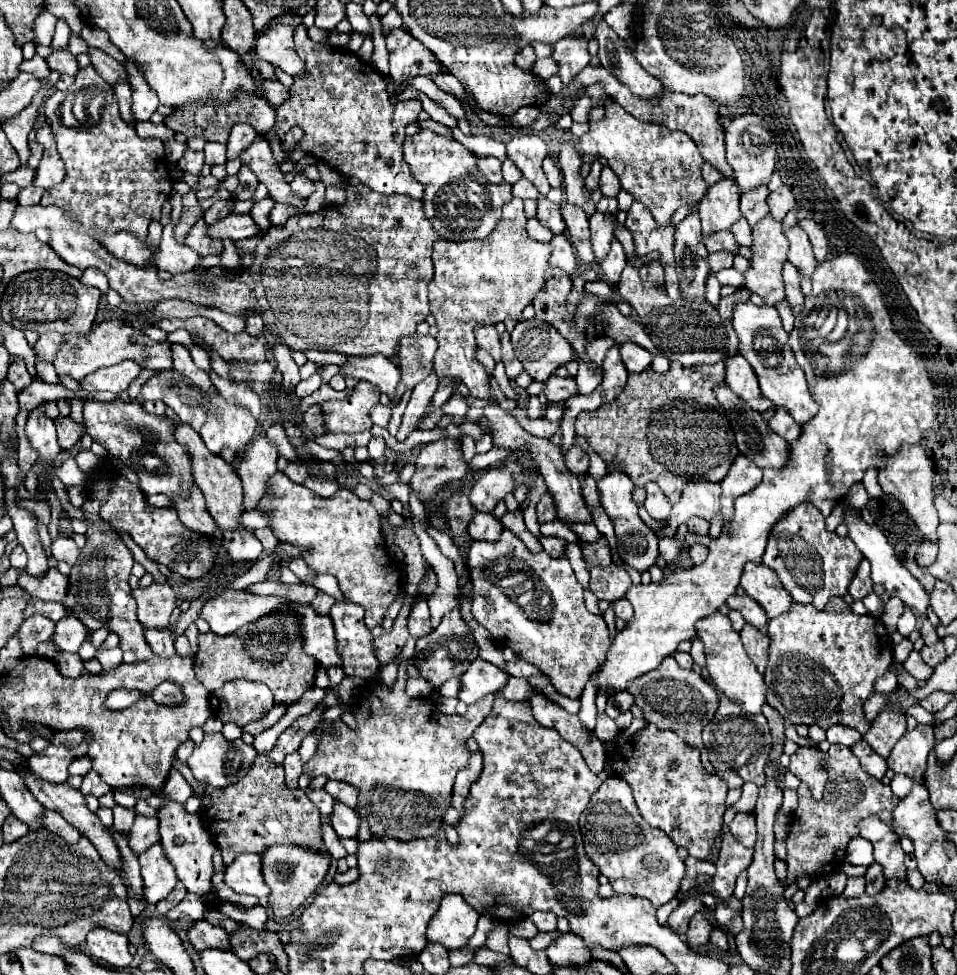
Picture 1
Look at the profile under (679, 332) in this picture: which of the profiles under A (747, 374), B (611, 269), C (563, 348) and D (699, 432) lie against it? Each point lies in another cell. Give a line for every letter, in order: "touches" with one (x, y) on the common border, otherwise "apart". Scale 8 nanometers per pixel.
A: touches (731, 357)
B: touches (622, 271)
C: apart
D: touches (695, 365)

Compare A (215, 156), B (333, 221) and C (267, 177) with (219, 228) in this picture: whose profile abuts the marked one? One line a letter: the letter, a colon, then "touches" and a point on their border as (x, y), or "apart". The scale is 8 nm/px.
A: apart
B: touches (247, 237)
C: apart

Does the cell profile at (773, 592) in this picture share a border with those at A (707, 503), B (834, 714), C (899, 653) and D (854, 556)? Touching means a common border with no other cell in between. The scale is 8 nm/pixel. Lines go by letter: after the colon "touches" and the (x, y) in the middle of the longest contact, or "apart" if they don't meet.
A: apart
B: touches (783, 612)
C: apart
D: touches (779, 579)

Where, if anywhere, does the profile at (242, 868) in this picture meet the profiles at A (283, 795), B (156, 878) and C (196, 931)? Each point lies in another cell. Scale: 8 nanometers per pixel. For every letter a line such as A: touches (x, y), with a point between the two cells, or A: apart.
A: touches (245, 853)
B: apart
C: apart

